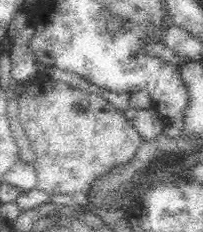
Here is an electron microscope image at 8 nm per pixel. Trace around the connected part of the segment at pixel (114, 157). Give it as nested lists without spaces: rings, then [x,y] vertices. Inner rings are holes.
[[[43,71],[21,84],[17,99],[18,120],[33,151],[33,166],[38,176],[36,188],[49,194],[86,194],[104,177],[125,170],[144,140],[137,122],[129,118],[125,110],[109,103],[105,96],[65,83],[65,80],[53,79]]]

